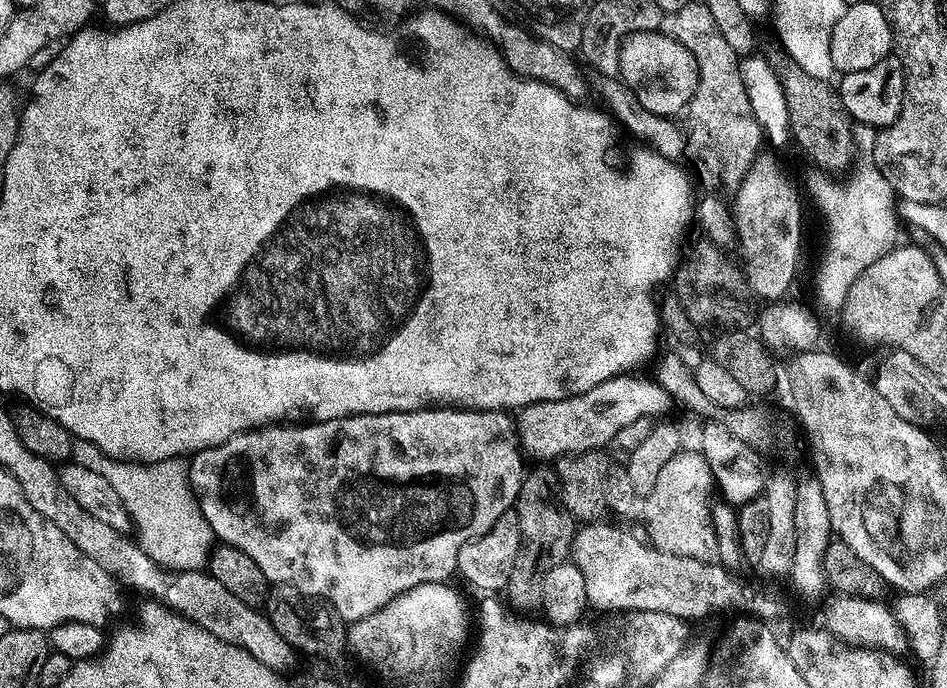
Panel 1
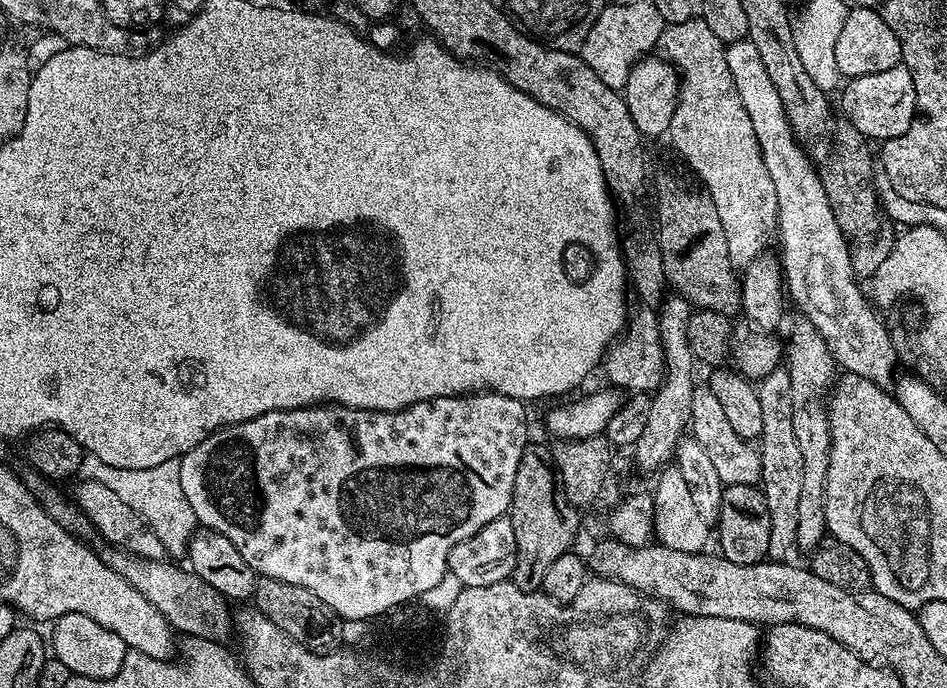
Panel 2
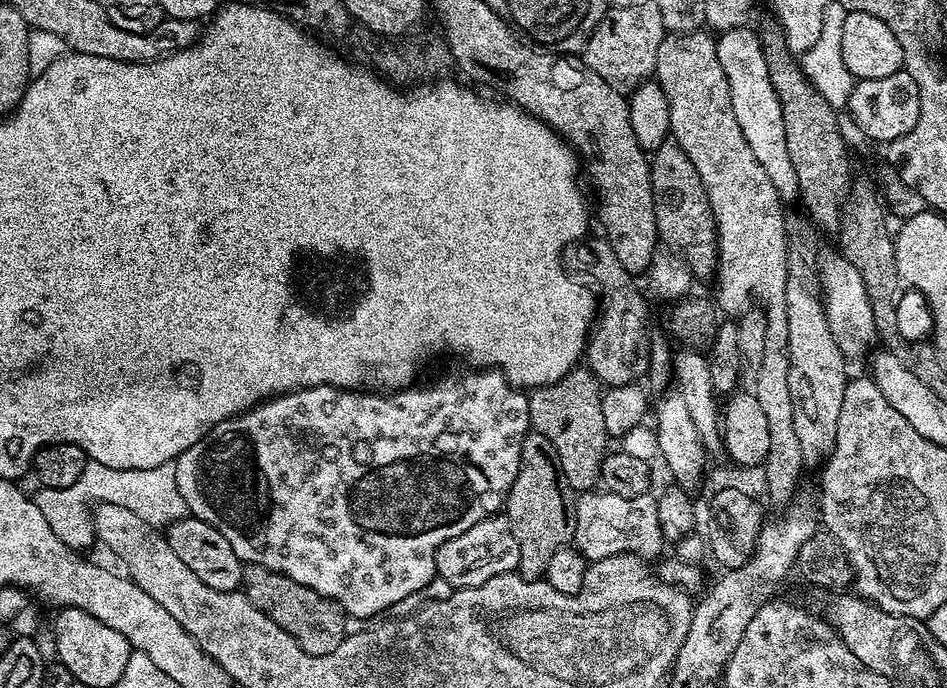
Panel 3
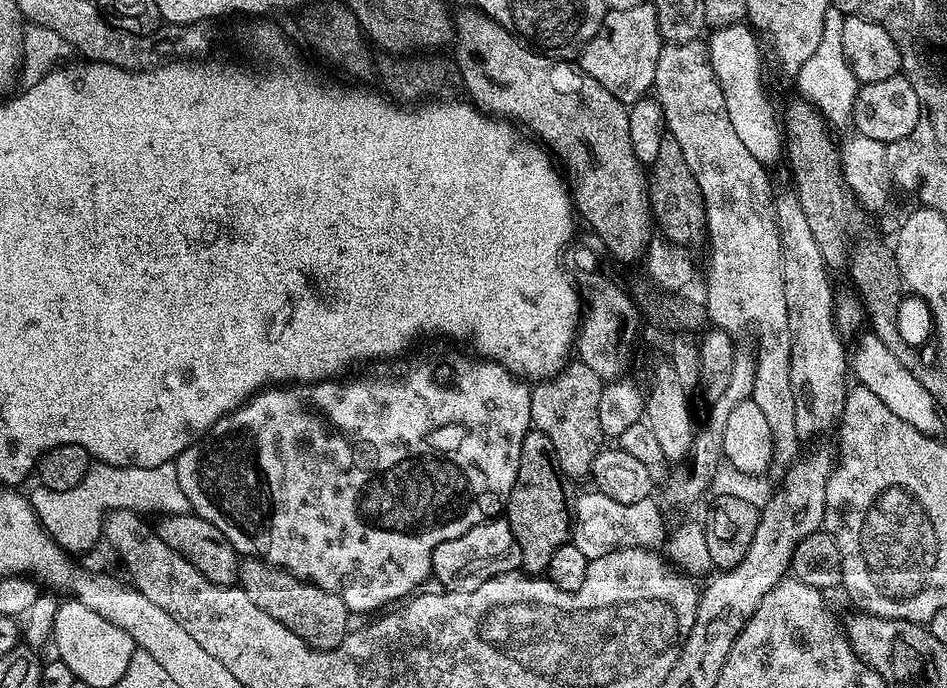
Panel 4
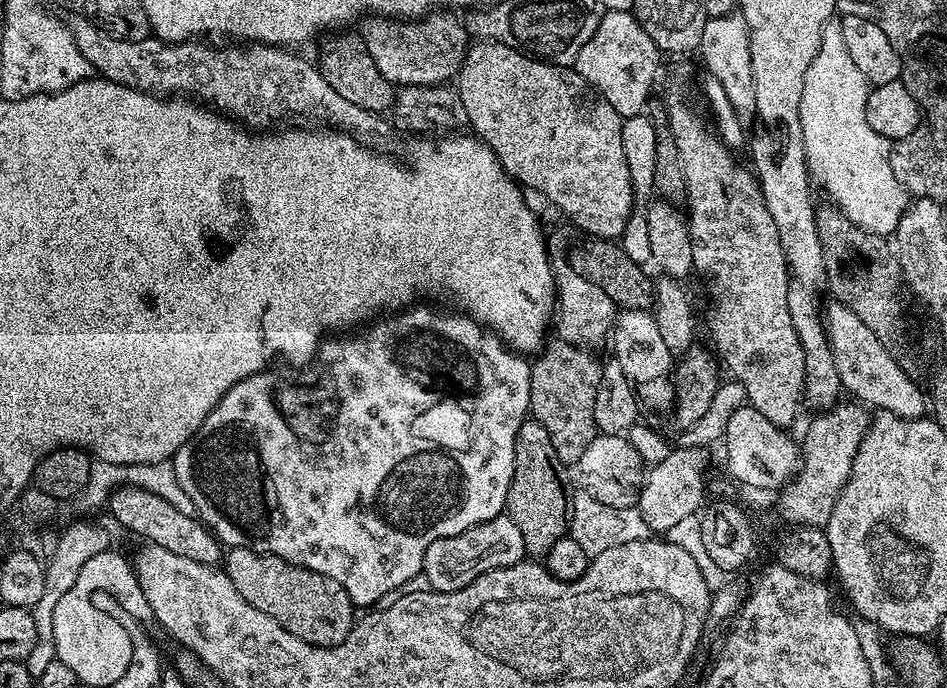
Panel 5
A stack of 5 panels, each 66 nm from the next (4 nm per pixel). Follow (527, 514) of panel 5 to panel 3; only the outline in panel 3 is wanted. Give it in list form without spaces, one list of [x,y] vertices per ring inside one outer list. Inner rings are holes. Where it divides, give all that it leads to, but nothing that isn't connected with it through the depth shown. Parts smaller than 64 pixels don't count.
[[[529,431],[528,437],[522,442],[518,474],[508,491],[506,515],[514,530],[514,538],[518,541],[518,574],[523,580],[541,579],[546,566],[550,566],[550,558],[554,558],[560,548],[567,548],[573,543],[572,535],[576,529],[576,496],[570,482],[566,482],[566,474],[562,474],[558,450],[554,450],[550,438]]]

